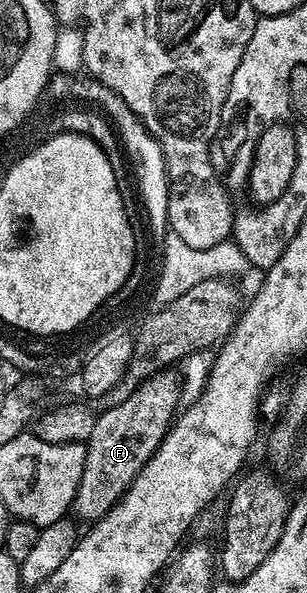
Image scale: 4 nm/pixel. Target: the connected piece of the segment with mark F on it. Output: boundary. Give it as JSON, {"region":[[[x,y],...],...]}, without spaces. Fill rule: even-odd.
{"region":[[[147,377],[120,404],[108,406],[95,417],[92,436],[84,444],[86,459],[80,484],[76,488],[73,513],[93,524],[104,517],[130,486],[132,480],[154,455],[162,437],[170,429],[180,394],[177,381],[170,378]]]}

